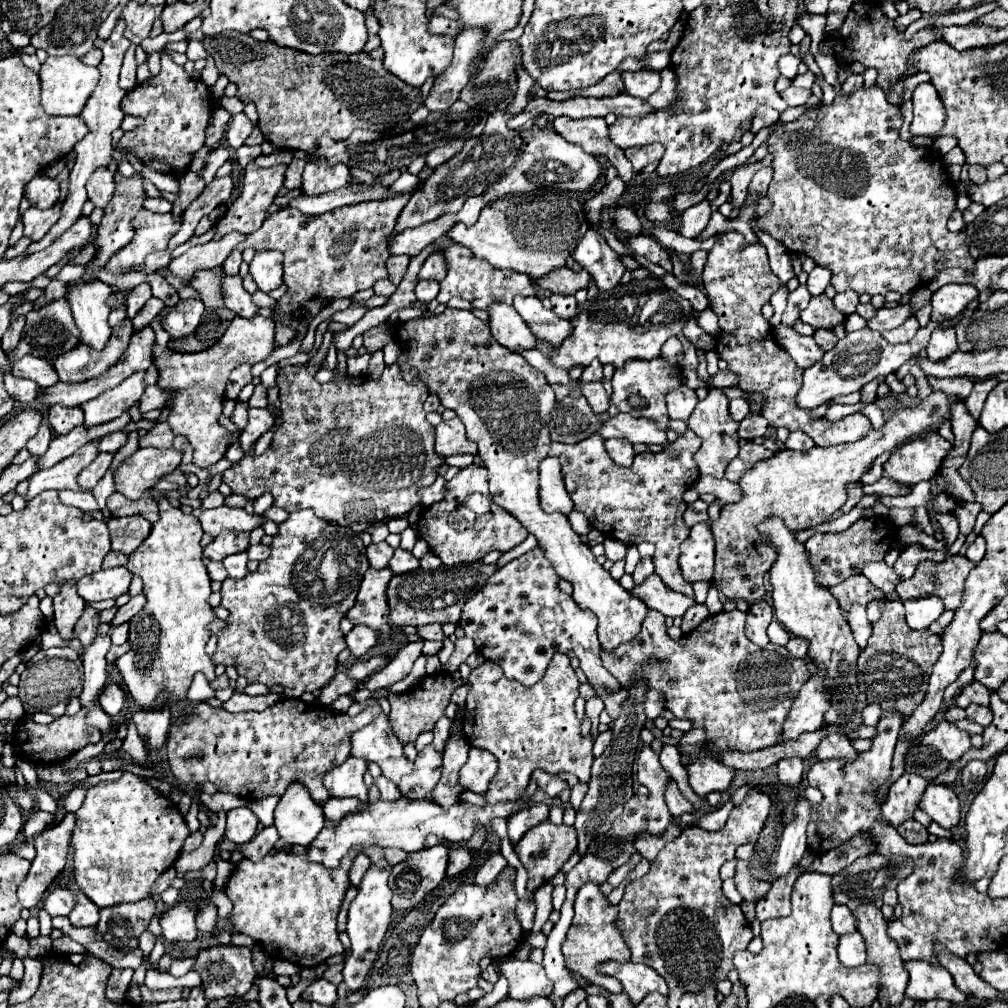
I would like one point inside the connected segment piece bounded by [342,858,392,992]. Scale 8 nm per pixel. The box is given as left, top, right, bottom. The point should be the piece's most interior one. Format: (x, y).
(370, 914)

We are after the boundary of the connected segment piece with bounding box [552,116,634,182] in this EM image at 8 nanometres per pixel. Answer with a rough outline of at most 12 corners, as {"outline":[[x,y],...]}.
{"outline":[[558,116],[552,128],[584,150],[600,150],[624,182],[634,178],[604,118]]}

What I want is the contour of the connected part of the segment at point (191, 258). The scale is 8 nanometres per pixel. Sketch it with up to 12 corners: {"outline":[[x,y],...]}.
{"outline":[[240,232],[194,246],[170,262],[170,272],[186,286],[198,270],[224,264],[244,242]]}

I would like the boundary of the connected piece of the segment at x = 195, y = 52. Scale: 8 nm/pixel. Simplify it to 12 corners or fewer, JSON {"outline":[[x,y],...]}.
{"outline":[[188,42],[188,60],[206,60],[202,42]]}

